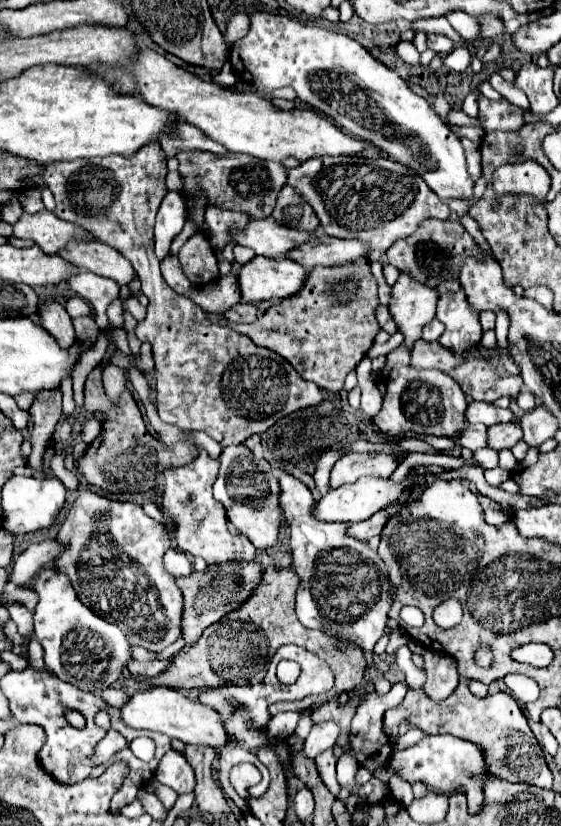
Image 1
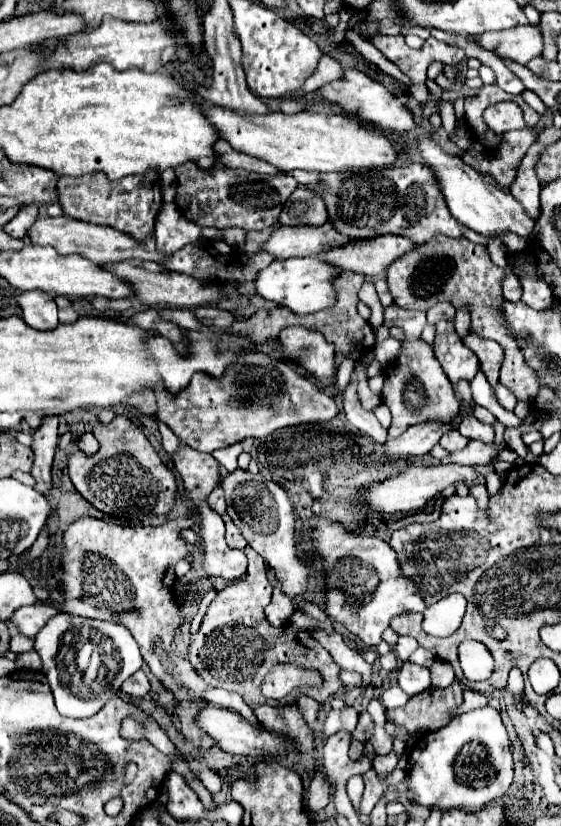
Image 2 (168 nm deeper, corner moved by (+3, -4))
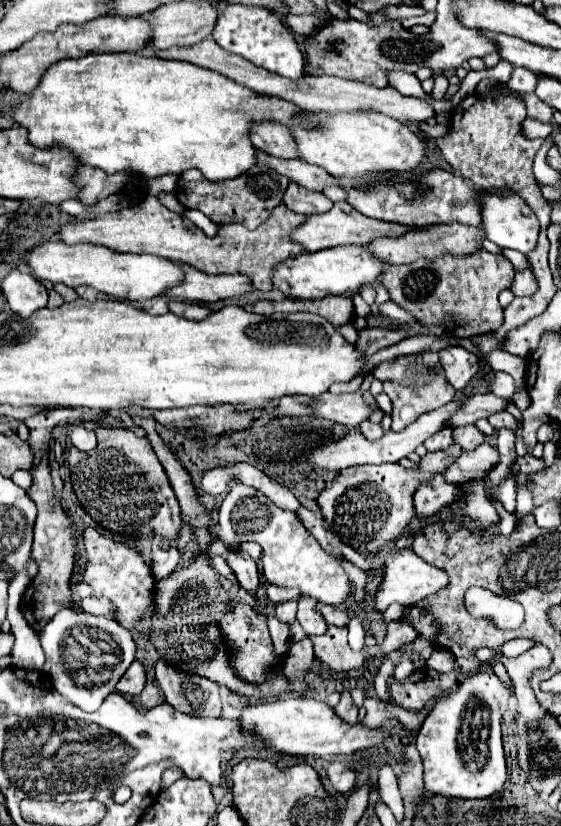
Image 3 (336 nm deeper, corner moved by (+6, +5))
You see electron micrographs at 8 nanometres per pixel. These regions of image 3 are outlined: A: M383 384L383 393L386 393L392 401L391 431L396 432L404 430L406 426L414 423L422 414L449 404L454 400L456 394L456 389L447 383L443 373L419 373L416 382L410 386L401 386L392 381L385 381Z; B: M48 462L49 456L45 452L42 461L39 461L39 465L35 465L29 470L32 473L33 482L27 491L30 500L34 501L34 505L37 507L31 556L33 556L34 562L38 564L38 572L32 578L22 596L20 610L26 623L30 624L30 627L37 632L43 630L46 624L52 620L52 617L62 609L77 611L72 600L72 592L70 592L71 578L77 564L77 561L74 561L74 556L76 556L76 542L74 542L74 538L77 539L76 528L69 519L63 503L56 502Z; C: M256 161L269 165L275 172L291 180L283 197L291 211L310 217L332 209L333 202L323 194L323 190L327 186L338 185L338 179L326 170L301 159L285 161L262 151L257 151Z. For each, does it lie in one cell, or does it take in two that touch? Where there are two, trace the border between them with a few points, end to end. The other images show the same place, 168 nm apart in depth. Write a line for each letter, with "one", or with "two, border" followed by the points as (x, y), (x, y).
A: one
B: one
C: two, border (291, 181), (295, 181), (310, 190), (322, 192)

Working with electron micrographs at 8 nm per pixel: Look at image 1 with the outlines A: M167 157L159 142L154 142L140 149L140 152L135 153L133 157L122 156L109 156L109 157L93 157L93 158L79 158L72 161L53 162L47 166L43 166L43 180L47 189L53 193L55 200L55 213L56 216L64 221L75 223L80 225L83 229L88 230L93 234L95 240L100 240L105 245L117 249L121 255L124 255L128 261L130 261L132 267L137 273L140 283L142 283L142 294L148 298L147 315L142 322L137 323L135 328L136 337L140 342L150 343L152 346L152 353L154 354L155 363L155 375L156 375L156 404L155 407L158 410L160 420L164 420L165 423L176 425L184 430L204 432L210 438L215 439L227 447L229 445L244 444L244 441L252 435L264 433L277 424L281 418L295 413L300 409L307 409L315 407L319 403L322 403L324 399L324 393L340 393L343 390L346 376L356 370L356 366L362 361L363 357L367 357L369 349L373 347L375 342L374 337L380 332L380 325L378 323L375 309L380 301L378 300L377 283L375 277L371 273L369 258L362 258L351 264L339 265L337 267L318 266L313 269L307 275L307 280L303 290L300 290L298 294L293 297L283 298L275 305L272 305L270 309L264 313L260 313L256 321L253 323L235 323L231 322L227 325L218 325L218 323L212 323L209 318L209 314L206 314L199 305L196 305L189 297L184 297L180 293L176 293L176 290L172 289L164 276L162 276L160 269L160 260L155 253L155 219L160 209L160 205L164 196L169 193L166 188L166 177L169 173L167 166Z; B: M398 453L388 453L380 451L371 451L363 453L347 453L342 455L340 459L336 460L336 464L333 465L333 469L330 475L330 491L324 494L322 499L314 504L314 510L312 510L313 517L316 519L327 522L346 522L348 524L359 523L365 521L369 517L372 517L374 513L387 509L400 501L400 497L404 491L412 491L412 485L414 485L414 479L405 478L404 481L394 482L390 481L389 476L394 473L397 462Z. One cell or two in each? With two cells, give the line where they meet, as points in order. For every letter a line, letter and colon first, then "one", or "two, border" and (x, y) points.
A: two, border (228, 326), (247, 335), (256, 344), (277, 352), (302, 377), (313, 381), (324, 392)
B: two, border (388, 477), (365, 475), (350, 483), (344, 483), (331, 488)

